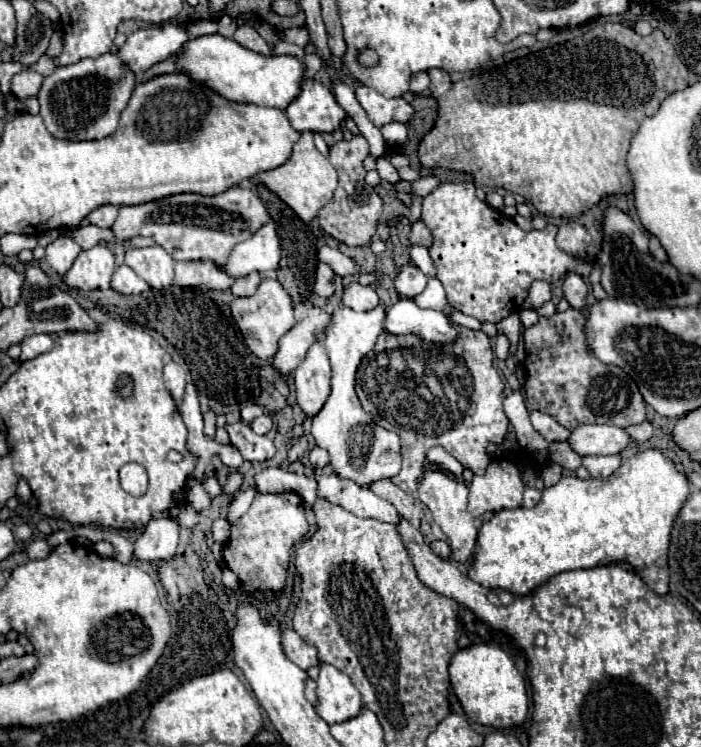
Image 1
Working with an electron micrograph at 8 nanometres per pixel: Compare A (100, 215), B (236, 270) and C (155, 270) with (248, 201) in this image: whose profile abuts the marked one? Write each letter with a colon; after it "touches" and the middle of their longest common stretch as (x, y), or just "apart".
A: touches (115, 217)
B: touches (244, 240)
C: touches (166, 251)

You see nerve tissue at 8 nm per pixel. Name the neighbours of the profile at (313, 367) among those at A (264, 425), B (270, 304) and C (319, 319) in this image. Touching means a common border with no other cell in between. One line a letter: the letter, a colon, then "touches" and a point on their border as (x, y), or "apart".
A: apart
B: apart
C: touches (307, 351)

